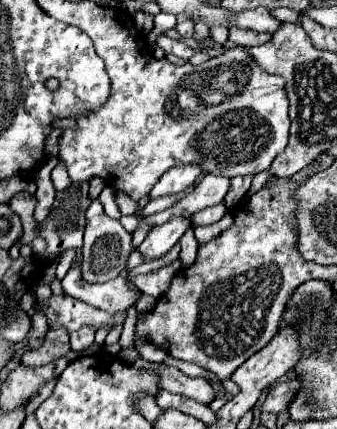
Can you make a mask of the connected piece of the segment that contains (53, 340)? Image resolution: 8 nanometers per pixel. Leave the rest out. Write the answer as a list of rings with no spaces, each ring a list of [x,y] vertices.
[[[50,327],[50,331],[46,333],[44,345],[36,351],[22,355],[22,365],[42,367],[42,365],[48,365],[60,357],[66,357],[68,351],[70,351],[70,337],[64,331],[64,327]]]

